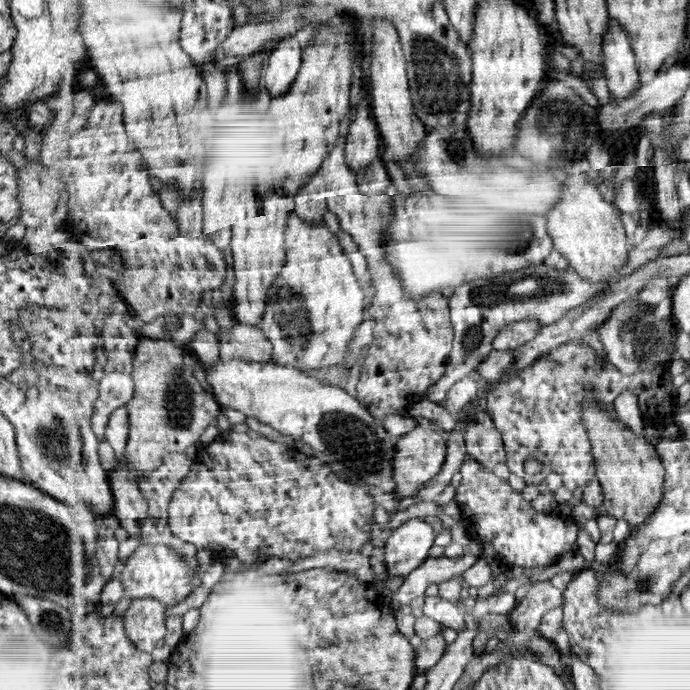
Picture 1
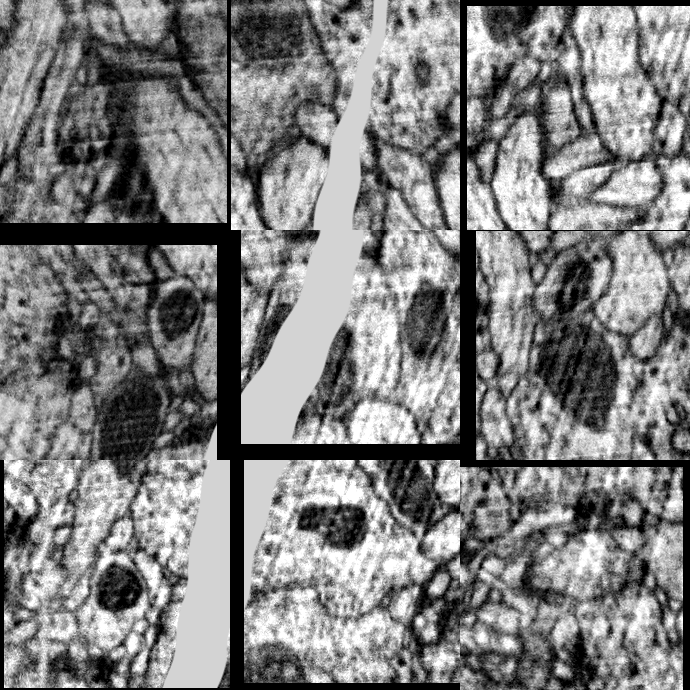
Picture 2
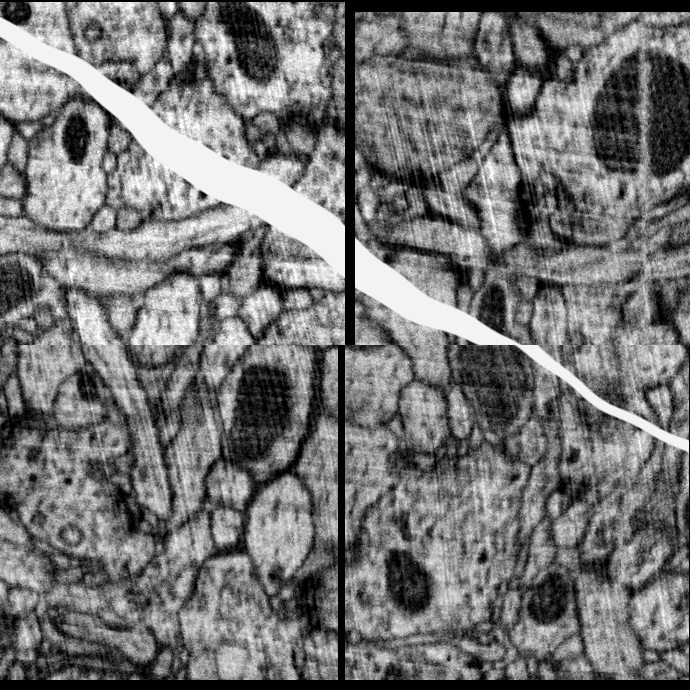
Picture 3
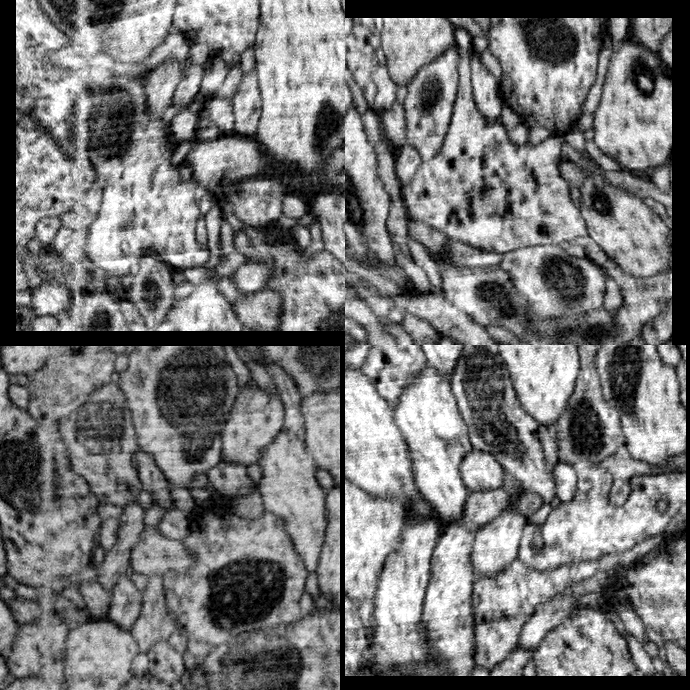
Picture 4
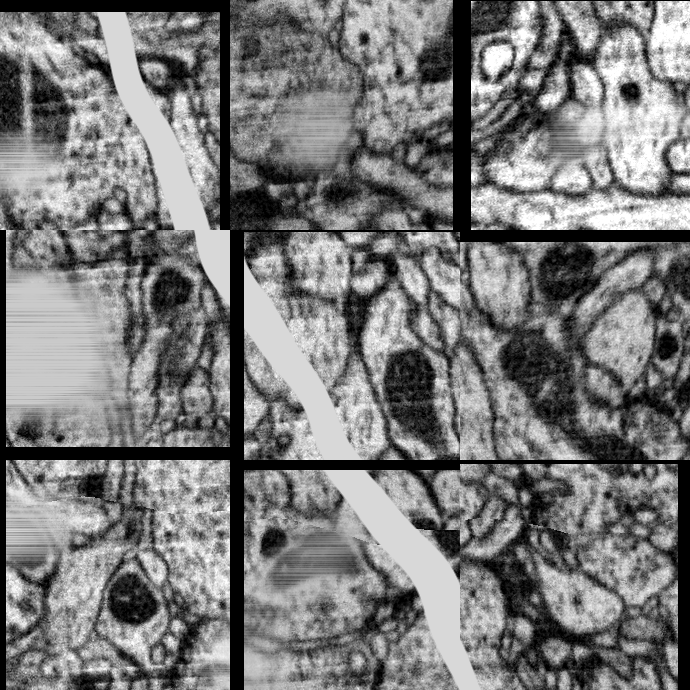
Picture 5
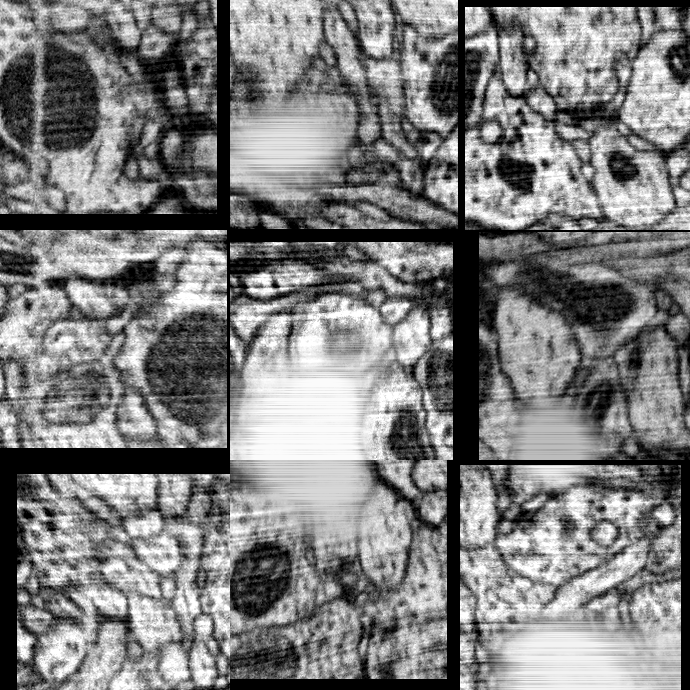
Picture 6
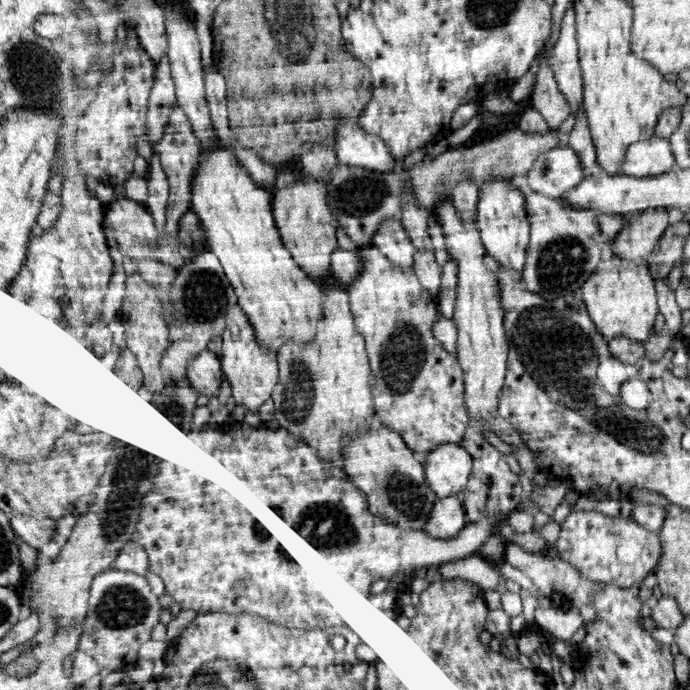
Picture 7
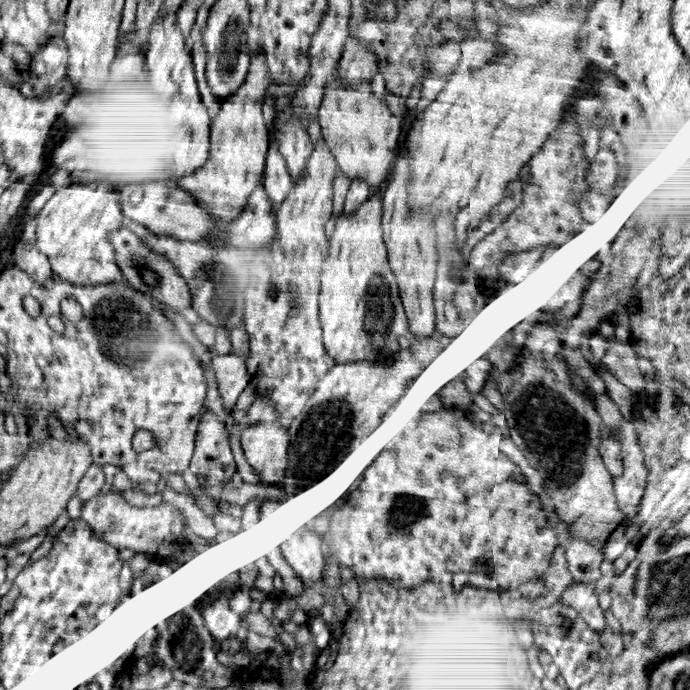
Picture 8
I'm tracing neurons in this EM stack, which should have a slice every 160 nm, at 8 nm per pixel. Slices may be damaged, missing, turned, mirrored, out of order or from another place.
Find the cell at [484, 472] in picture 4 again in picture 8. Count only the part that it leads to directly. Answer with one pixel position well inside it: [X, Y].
[263, 445]

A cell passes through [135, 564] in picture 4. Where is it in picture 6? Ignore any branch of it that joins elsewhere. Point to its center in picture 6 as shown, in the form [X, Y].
[164, 555]

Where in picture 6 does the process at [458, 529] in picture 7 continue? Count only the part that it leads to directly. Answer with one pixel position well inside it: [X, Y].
[433, 508]

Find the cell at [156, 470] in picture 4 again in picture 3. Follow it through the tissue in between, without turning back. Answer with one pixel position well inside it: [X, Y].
[548, 316]

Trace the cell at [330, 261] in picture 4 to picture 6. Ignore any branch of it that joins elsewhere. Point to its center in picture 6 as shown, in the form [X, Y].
[334, 332]

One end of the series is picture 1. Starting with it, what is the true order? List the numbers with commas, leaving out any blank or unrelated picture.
1, 8, 2, 7, 5, 3, 6, 4

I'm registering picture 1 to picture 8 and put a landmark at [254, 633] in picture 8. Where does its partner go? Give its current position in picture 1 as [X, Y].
[471, 607]

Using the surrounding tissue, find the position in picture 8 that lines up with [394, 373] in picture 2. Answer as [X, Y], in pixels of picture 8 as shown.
[323, 357]

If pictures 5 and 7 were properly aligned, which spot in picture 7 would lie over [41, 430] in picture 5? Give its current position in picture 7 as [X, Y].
[34, 463]

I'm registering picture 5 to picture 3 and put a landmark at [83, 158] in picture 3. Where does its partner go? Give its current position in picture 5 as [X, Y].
[627, 133]

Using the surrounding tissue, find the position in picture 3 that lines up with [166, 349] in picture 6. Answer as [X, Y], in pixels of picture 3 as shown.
[514, 362]

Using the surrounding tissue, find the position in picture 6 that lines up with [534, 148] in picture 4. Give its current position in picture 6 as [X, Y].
[563, 141]

